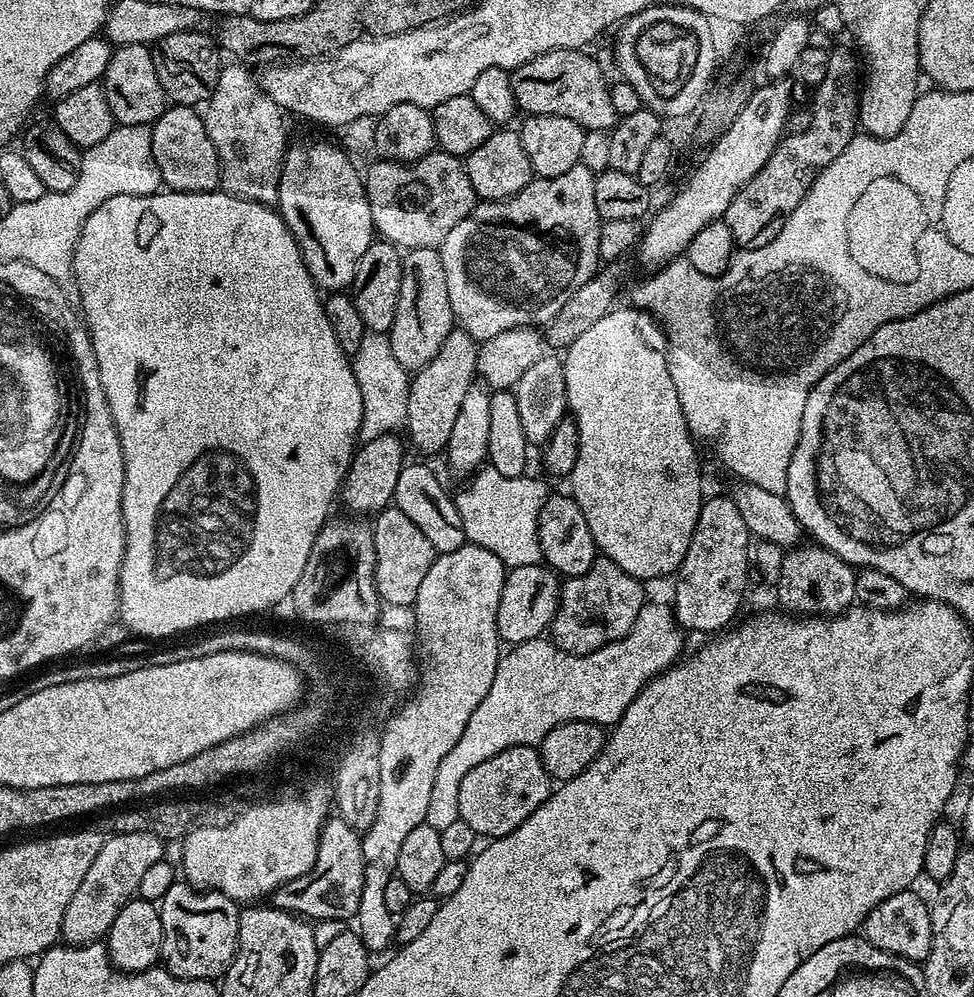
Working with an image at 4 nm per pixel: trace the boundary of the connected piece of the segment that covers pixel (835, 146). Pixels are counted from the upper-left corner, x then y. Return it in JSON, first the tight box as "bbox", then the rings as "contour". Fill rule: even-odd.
{"bbox":[723,46,860,249],"contour":[[[836,46],[827,53],[825,60],[828,61],[824,64],[824,77],[821,78],[820,85],[817,86],[816,93],[812,96],[812,117],[809,118],[808,125],[801,132],[796,132],[793,136],[785,135],[781,139],[774,154],[770,154],[766,166],[762,166],[762,170],[758,170],[758,174],[754,174],[754,178],[746,182],[744,189],[734,198],[734,202],[730,202],[726,210],[723,221],[729,227],[737,249],[757,248],[766,246],[766,242],[774,242],[782,226],[786,226],[786,218],[790,218],[790,214],[794,214],[794,209],[798,207],[798,202],[806,198],[818,174],[826,170],[826,166],[830,166],[830,162],[834,162],[834,158],[838,158],[838,154],[842,154],[842,150],[846,150],[853,136],[857,135],[860,100],[857,53],[848,46],[847,48]]]}

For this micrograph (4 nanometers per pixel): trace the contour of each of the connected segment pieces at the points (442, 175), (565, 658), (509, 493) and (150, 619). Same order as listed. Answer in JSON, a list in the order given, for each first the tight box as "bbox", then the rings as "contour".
[{"bbox":[364,150,478,250],"contour":[[[439,150],[418,158],[412,164],[400,164],[396,160],[377,159],[377,164],[366,168],[364,176],[364,189],[366,198],[370,202],[370,218],[372,227],[383,239],[395,244],[401,250],[428,247],[439,249],[440,244],[466,218],[472,213],[478,203],[474,186],[470,186],[470,178],[464,169],[464,160],[459,156],[452,156],[449,152]]]},{"bbox":[424,602,685,832],"contour":[[[646,602],[639,611],[639,616],[628,634],[616,642],[608,643],[585,656],[575,656],[563,652],[555,646],[536,648],[536,640],[527,640],[521,644],[511,645],[501,655],[500,665],[494,674],[494,682],[490,686],[490,694],[478,702],[478,710],[470,714],[470,722],[466,722],[466,730],[462,730],[462,738],[454,742],[450,754],[442,758],[438,766],[438,774],[434,774],[434,786],[430,790],[430,806],[426,806],[424,823],[436,828],[439,832],[460,818],[458,814],[458,786],[462,786],[462,778],[486,762],[486,758],[494,758],[494,754],[502,754],[510,746],[539,745],[541,740],[554,730],[554,726],[565,724],[571,720],[592,720],[601,726],[614,726],[626,714],[626,706],[638,698],[638,694],[650,683],[671,667],[685,651],[685,633],[677,625],[673,609],[666,603]]]},{"bbox":[454,466,546,569],"contour":[[[491,466],[481,467],[472,478],[454,496],[458,514],[462,514],[465,541],[490,550],[490,554],[498,554],[505,569],[541,563],[536,523],[546,499],[546,492],[538,485],[531,484],[528,478],[508,480],[506,474],[498,474],[498,470]]]},{"bbox":[72,190,362,636],"contour":[[[161,190],[149,196],[131,196],[118,194],[118,198],[106,198],[90,218],[82,226],[82,234],[78,234],[78,242],[72,259],[72,273],[80,291],[79,311],[92,338],[92,349],[98,362],[98,374],[102,378],[102,390],[106,394],[106,402],[110,406],[110,414],[114,418],[114,426],[118,430],[118,438],[122,446],[124,459],[124,485],[122,486],[122,518],[126,530],[126,550],[122,558],[120,571],[120,607],[119,619],[132,632],[140,636],[172,636],[175,632],[184,632],[187,628],[196,628],[199,624],[212,624],[215,620],[232,620],[235,616],[248,616],[251,612],[260,612],[279,600],[287,601],[292,595],[294,586],[306,567],[306,558],[310,558],[310,550],[314,546],[314,538],[324,529],[330,519],[328,511],[332,503],[337,503],[338,493],[346,477],[348,467],[352,465],[352,456],[356,453],[362,426],[362,390],[358,390],[358,378],[354,378],[352,361],[338,346],[338,338],[334,334],[334,326],[324,309],[321,289],[312,281],[310,270],[300,253],[294,234],[286,226],[279,211],[275,207],[258,202],[250,202],[246,198],[231,196],[229,192],[173,192]]]}]

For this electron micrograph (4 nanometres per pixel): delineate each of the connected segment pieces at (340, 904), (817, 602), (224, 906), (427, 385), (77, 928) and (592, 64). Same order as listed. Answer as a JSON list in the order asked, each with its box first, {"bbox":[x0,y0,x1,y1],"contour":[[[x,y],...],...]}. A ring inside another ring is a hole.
[{"bbox":[270,814,364,921],"contour":[[[339,814],[325,819],[324,828],[320,832],[318,854],[314,866],[305,876],[294,878],[276,889],[270,897],[273,908],[281,908],[283,912],[299,914],[309,921],[342,920],[351,921],[358,910],[358,902],[362,898],[362,874],[364,859],[360,845],[361,833],[355,832]]]},{"bbox":[774,542,857,616],"contour":[[[804,542],[785,551],[781,578],[774,585],[779,607],[785,613],[798,616],[838,616],[857,603],[854,582],[857,569],[847,564],[838,554],[815,542]]]},{"bbox":[158,882,241,981],"contour":[[[177,882],[174,886],[170,886],[170,890],[166,890],[166,894],[158,902],[158,907],[162,918],[160,960],[163,967],[178,978],[219,981],[236,956],[236,947],[240,937],[241,913],[237,901],[231,900],[229,896],[221,892],[209,892],[193,888],[187,882]]]},{"bbox":[406,326,478,456],"contour":[[[456,326],[453,328],[452,332],[448,333],[445,338],[445,342],[443,342],[441,349],[434,355],[434,358],[430,359],[428,365],[421,370],[417,371],[415,375],[411,377],[411,384],[409,386],[409,398],[407,399],[407,407],[406,407],[406,433],[408,432],[407,439],[410,441],[412,439],[412,444],[416,448],[421,448],[422,451],[425,452],[426,455],[432,456],[435,452],[443,453],[445,449],[448,447],[448,443],[450,442],[450,433],[454,431],[454,422],[458,419],[458,410],[462,410],[462,401],[466,398],[466,390],[470,387],[473,387],[474,381],[477,379],[476,375],[476,354],[478,351],[478,342],[477,340],[470,335],[470,333],[464,331],[463,328]]]},{"bbox":[60,832,165,944],"contour":[[[145,832],[107,837],[90,870],[86,870],[86,878],[82,878],[78,891],[66,906],[60,927],[63,943],[95,944],[103,941],[122,906],[137,895],[138,882],[142,882],[145,871],[154,866],[154,862],[165,859],[164,848],[165,841]]]},{"bbox":[511,48,618,132],"contour":[[[574,48],[550,50],[515,69],[511,73],[511,77],[517,109],[529,116],[558,114],[562,118],[574,118],[574,122],[578,122],[578,126],[582,126],[590,132],[608,132],[615,128],[618,111],[616,112],[616,104],[612,101],[612,92],[608,89],[608,80],[604,77],[599,62],[591,60],[586,53],[587,51]]]}]

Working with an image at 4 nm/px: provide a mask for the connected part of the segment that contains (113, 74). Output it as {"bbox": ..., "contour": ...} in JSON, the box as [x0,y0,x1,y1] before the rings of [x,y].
{"bbox":[102,44,166,125],"contour":[[[122,44],[113,51],[104,71],[102,87],[106,102],[110,102],[112,119],[117,125],[153,125],[166,107],[162,82],[158,82],[158,70],[154,66],[152,48],[146,44]]]}

